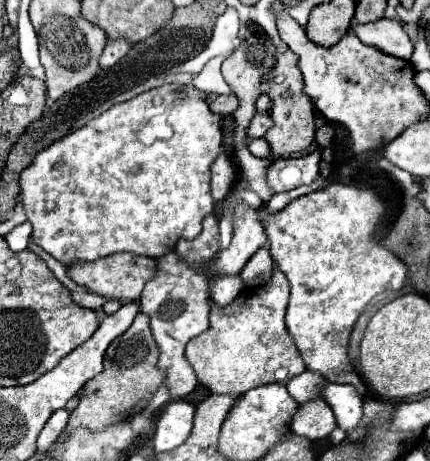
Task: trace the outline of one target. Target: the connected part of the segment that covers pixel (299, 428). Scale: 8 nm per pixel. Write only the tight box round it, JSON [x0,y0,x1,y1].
[290,401,336,441]

